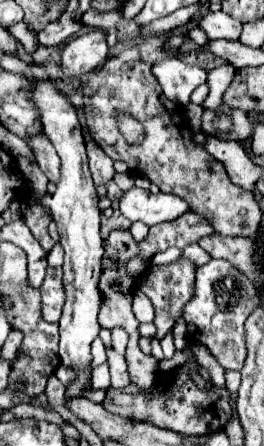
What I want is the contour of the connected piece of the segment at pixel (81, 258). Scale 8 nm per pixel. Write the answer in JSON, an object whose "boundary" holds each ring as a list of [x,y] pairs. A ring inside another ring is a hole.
{"boundary":[[[32,78],[32,92],[30,100],[36,104],[40,112],[42,132],[54,144],[62,164],[60,164],[60,180],[56,182],[56,192],[48,194],[38,200],[41,205],[50,208],[52,218],[58,226],[60,246],[64,248],[64,312],[59,324],[60,360],[66,368],[76,370],[76,380],[66,384],[66,398],[68,396],[82,396],[84,390],[90,388],[90,364],[92,352],[90,344],[100,332],[98,324],[98,310],[100,310],[100,292],[98,292],[98,278],[100,278],[100,262],[104,254],[102,238],[100,238],[100,208],[98,208],[98,194],[94,190],[94,182],[88,170],[86,158],[86,140],[82,132],[82,124],[78,120],[74,104],[50,82],[40,82]]]}

